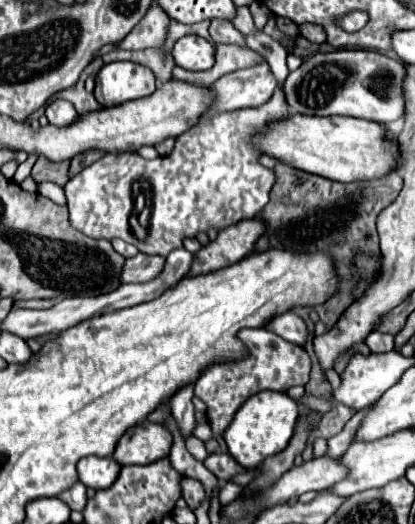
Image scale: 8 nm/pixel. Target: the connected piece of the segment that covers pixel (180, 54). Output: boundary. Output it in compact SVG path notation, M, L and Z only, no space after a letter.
M184 36L174 44L172 58L184 70L210 70L214 66L214 46L200 36Z

